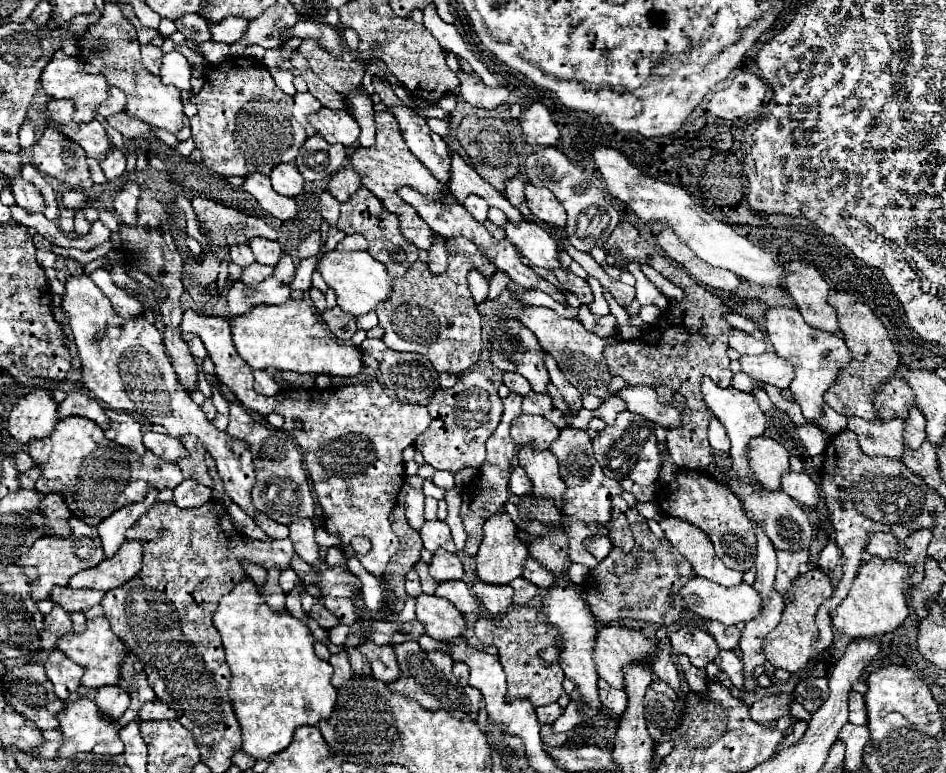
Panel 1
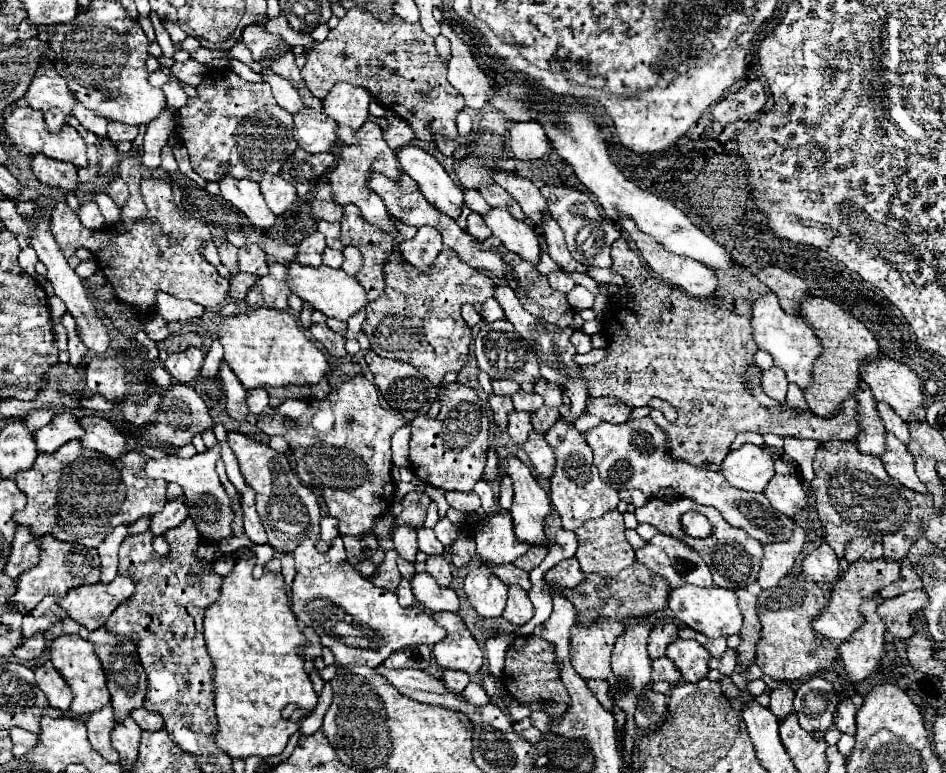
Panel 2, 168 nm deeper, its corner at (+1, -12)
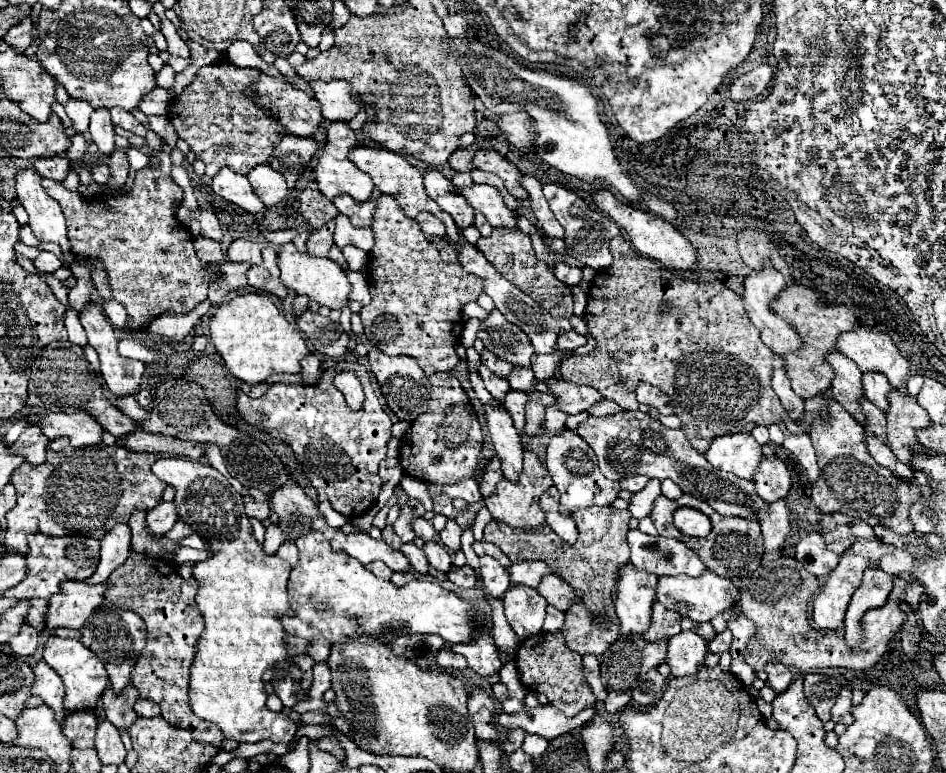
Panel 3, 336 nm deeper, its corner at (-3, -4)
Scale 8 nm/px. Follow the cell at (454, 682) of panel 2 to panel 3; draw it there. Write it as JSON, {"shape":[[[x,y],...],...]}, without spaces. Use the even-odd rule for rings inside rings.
{"shape":[[[443,646],[443,648],[439,650],[437,664],[439,664],[443,670],[447,670],[447,672],[451,672],[451,670],[463,670],[463,668],[467,668],[467,662],[465,662],[465,658],[463,658],[463,656],[459,656],[459,654],[453,654],[453,652],[451,652],[447,646]]]}

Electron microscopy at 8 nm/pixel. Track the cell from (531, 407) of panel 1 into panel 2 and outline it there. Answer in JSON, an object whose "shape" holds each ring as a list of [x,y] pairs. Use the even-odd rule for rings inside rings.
{"shape":[[[519,390],[511,396],[513,404],[517,410],[525,410],[525,412],[535,412],[537,408],[543,406],[543,398],[537,394],[537,392],[525,392],[525,390]]]}

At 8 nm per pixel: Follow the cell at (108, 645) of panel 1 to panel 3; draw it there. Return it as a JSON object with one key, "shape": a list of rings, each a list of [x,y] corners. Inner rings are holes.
{"shape":[[[49,636],[45,650],[43,650],[43,660],[63,678],[65,684],[65,708],[69,712],[75,710],[93,710],[101,702],[101,694],[109,686],[109,676],[103,666],[103,662],[93,654],[81,640],[77,638],[59,638],[59,636]]]}

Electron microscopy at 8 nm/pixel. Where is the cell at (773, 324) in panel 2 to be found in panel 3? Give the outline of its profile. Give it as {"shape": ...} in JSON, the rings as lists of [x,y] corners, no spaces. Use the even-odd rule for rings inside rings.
{"shape":[[[767,260],[765,268],[761,272],[753,272],[745,278],[745,292],[743,292],[743,304],[745,310],[749,314],[749,320],[757,326],[759,334],[761,334],[761,342],[767,344],[771,348],[771,352],[775,354],[785,354],[785,352],[793,352],[793,350],[801,350],[801,336],[797,334],[797,330],[793,330],[793,326],[789,326],[779,314],[773,314],[773,300],[777,298],[777,292],[781,292],[781,288],[787,286],[787,280],[783,278],[781,272],[777,272],[773,268],[773,264]]]}

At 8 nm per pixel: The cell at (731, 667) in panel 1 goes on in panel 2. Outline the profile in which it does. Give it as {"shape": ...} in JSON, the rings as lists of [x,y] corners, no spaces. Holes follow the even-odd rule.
{"shape":[[[725,650],[725,654],[721,658],[711,658],[709,660],[709,668],[717,668],[723,676],[731,676],[733,670],[737,666],[737,652],[735,650]]]}

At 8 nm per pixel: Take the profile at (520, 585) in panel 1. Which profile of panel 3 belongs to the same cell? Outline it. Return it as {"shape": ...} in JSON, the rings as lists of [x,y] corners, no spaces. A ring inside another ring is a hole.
{"shape":[[[511,586],[503,596],[505,616],[513,632],[523,640],[531,634],[539,634],[545,620],[547,602],[531,586]]]}

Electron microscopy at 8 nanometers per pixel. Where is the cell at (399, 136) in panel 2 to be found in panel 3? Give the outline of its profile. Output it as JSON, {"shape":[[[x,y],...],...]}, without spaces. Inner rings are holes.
{"shape":[[[367,106],[365,110],[359,110],[357,116],[349,122],[349,126],[355,130],[355,132],[361,132],[361,126],[365,122],[373,122],[373,106]]]}

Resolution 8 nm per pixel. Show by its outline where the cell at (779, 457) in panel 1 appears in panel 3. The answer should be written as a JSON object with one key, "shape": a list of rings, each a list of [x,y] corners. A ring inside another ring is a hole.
{"shape":[[[727,434],[711,442],[705,458],[717,470],[753,480],[753,474],[765,456],[761,452],[761,444],[751,434]]]}

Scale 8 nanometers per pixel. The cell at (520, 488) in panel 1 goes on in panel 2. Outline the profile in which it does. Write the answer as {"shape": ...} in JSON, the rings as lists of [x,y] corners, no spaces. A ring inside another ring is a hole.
{"shape":[[[503,476],[501,478],[501,488],[499,488],[499,500],[497,500],[497,504],[503,510],[509,510],[511,502],[513,502],[513,482],[511,482],[511,478]]]}

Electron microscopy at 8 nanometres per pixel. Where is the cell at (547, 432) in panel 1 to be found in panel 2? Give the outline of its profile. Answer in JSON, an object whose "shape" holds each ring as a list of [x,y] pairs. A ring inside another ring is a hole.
{"shape":[[[511,410],[509,412],[509,424],[507,424],[507,432],[511,436],[513,442],[523,444],[529,436],[529,432],[533,430],[529,414],[527,412],[519,412],[519,410]]]}

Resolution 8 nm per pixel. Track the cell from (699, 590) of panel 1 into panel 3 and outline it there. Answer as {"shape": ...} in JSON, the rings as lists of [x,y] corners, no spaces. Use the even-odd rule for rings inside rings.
{"shape":[[[705,570],[703,576],[699,576],[699,578],[663,576],[663,578],[659,578],[659,584],[657,584],[657,600],[665,608],[679,612],[681,616],[687,616],[693,622],[713,620],[717,614],[723,614],[723,612],[731,610],[735,606],[737,598],[739,598],[739,588],[731,580],[719,578],[711,570]]]}

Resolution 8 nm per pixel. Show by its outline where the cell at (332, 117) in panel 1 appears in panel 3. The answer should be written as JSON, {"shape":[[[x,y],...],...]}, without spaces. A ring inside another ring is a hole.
{"shape":[[[261,76],[253,84],[253,90],[257,92],[261,106],[273,110],[289,134],[313,136],[319,130],[323,122],[321,104],[305,92],[295,90],[289,82]]]}

